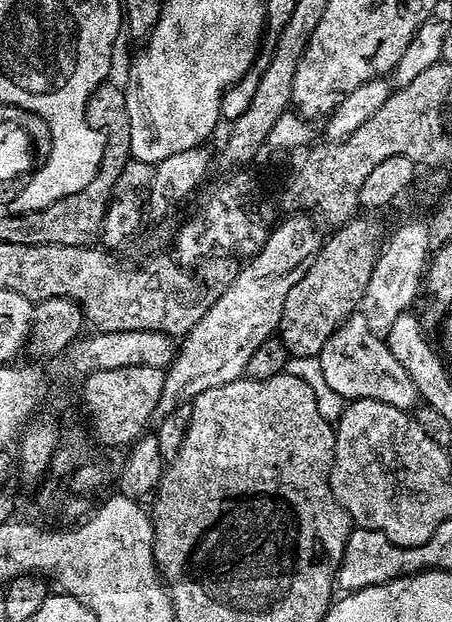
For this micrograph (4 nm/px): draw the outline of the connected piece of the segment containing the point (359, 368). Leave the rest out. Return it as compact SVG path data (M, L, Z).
M358 310L352 312L327 338L319 357L323 366L323 378L331 385L335 394L350 400L378 400L396 408L413 410L418 407L419 397L411 374L403 370L399 358L391 354L388 343L374 336L367 318Z

